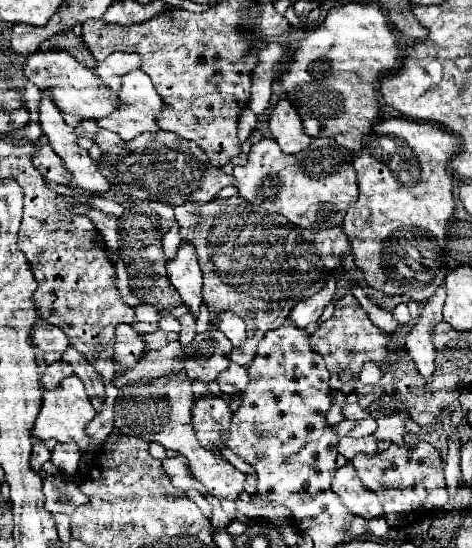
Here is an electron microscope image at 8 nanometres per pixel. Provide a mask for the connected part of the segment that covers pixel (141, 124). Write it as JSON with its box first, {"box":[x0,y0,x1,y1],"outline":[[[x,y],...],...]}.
{"box":[98,70,166,140],"outline":[[[134,70],[134,72],[128,72],[124,78],[122,78],[122,90],[118,92],[120,100],[122,100],[122,106],[120,110],[116,110],[114,114],[106,116],[106,118],[100,118],[98,124],[106,130],[112,130],[116,134],[120,134],[124,140],[132,140],[144,132],[150,132],[150,134],[158,134],[160,132],[160,124],[156,120],[158,112],[162,112],[166,108],[164,100],[158,96],[156,88],[152,86],[150,82],[150,76],[146,76],[146,72],[142,70]]]}

